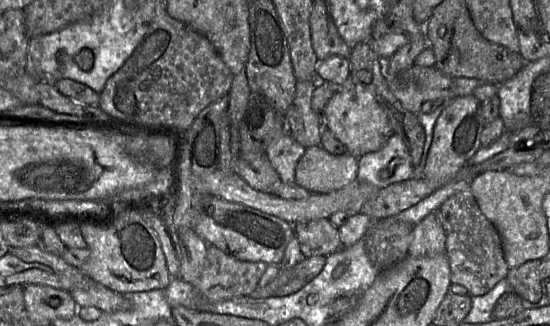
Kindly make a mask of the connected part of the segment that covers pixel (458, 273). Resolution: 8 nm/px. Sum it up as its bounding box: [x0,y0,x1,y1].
[439,189,509,296]

